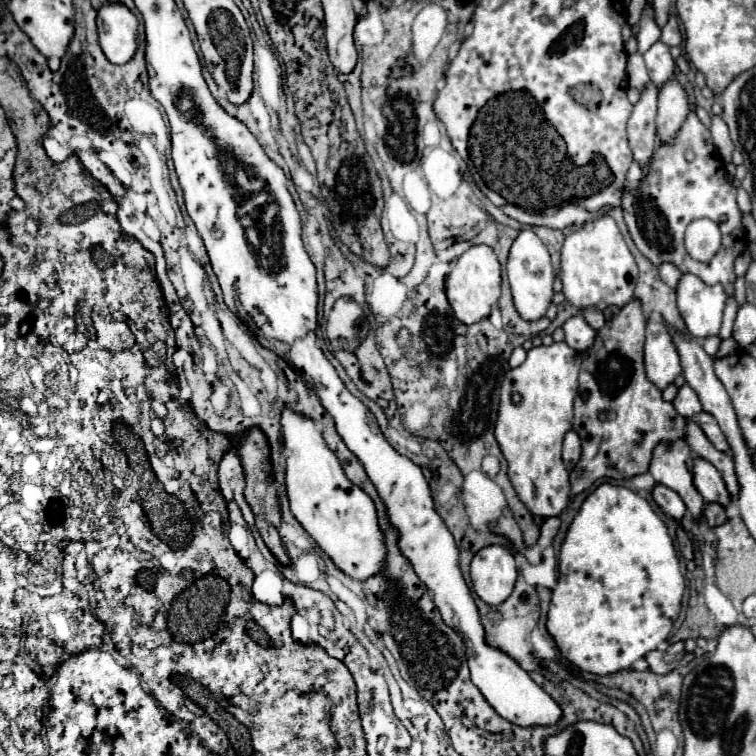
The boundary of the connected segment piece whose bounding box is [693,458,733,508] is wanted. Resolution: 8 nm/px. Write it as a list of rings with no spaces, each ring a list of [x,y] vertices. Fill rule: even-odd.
[[[695,458],[695,466],[693,466],[693,482],[695,488],[699,490],[699,494],[703,496],[703,500],[707,504],[717,502],[723,508],[731,506],[731,496],[727,492],[727,486],[723,482],[723,476],[719,474],[719,470],[715,470],[715,466],[703,458]]]

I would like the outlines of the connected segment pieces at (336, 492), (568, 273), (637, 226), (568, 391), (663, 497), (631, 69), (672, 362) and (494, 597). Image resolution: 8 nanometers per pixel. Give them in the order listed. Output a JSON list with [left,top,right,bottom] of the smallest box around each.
[[281,410,387,580],[559,214,637,308],[621,112,745,294],[495,342,581,516],[653,484,685,520],[627,52,649,90],[645,320,683,390],[471,544,517,606]]

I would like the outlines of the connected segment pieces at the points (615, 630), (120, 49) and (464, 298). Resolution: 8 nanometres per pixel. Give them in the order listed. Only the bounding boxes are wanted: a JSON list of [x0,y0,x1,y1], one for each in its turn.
[[545,484,685,674],[97,4,137,64],[445,246,501,324]]

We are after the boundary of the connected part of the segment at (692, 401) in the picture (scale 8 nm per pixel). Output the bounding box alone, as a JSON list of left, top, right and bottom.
[673,384,703,418]

